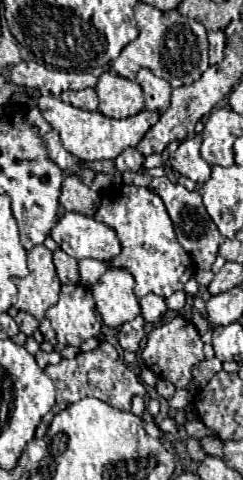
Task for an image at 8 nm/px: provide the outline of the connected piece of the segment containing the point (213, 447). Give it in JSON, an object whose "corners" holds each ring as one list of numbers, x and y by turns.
{"corners":[[201,438,199,440,203,450,209,454,209,456,217,456,217,458,223,458,223,442,219,438]]}

